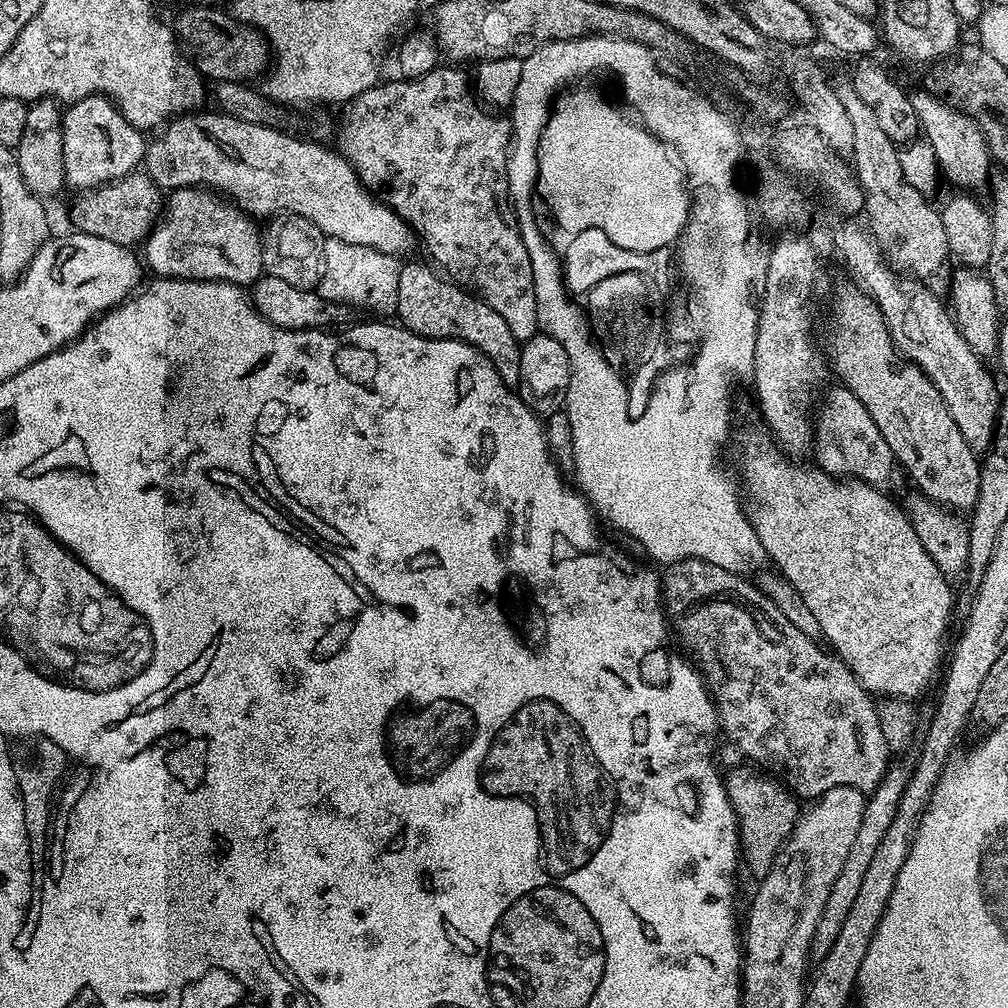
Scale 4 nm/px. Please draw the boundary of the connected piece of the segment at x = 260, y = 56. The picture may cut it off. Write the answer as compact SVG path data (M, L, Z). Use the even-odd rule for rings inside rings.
M216 8L182 9L176 20L174 19L174 32L179 43L192 51L191 63L203 77L209 76L212 82L252 82L255 76L263 77L270 64L267 36L259 28L251 24L241 24L235 16L224 12L219 12Z

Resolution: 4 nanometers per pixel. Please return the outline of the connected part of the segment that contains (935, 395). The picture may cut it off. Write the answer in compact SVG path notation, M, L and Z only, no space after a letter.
M847 287L841 290L840 297L836 300L836 309L832 312L832 325L828 328L826 356L830 361L831 371L835 375L837 372L840 375L839 383L849 388L858 398L858 402L862 402L862 406L870 410L874 426L882 430L882 438L886 438L886 446L890 446L893 461L908 471L909 478L920 487L917 489L935 504L960 514L967 513L976 505L978 498L978 453L966 446L966 438L962 438L958 426L954 426L954 418L950 418L950 410L946 410L946 402L934 386L934 382L930 382L928 375L917 364L909 363L905 366L902 363L902 357L892 345L888 327L875 302L859 288Z

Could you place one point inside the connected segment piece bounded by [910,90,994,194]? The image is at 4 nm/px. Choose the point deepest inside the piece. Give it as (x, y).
(960, 149)

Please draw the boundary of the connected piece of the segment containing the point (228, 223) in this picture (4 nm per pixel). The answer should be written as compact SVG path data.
M201 186L198 188L173 188L167 193L164 206L160 214L160 219L152 227L152 233L142 241L142 260L148 268L160 278L175 278L177 280L225 280L228 284L239 284L241 286L251 286L260 279L264 272L263 254L261 252L261 229L256 229L257 221L246 212L241 212L235 204L229 202L225 197Z

